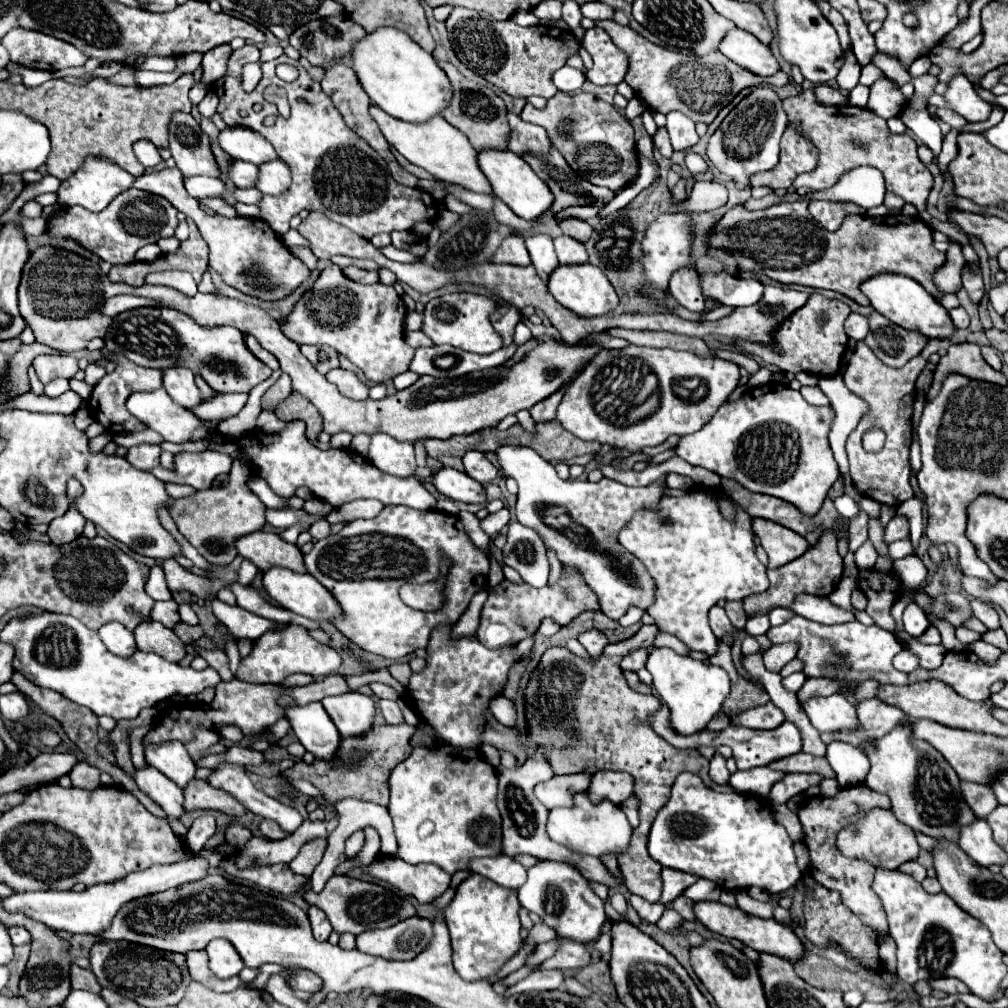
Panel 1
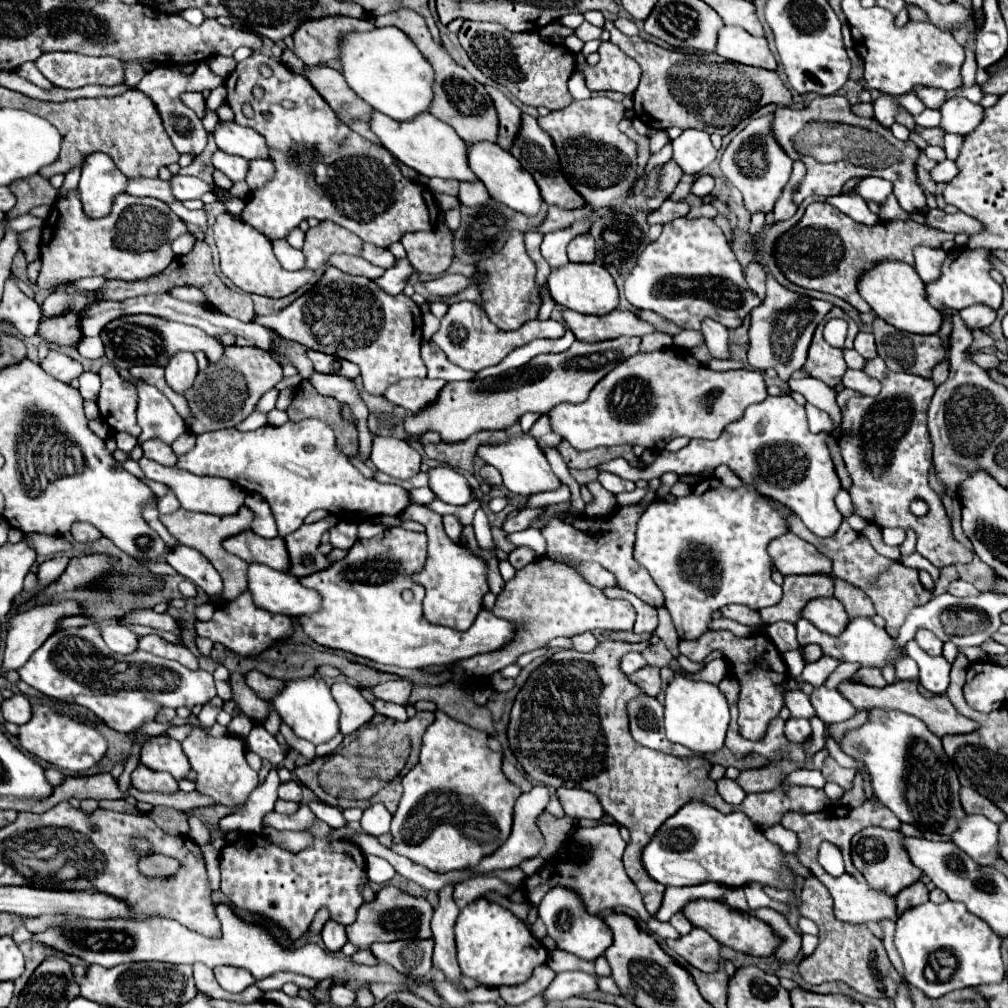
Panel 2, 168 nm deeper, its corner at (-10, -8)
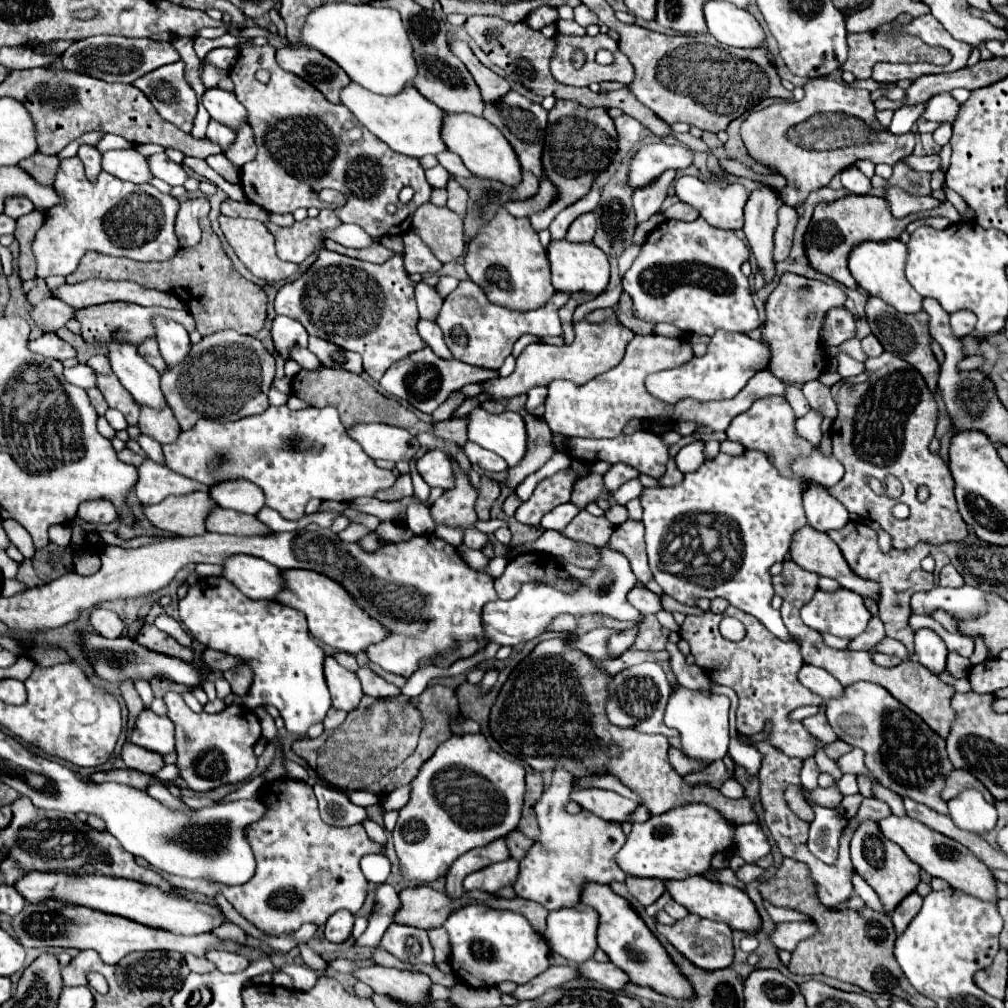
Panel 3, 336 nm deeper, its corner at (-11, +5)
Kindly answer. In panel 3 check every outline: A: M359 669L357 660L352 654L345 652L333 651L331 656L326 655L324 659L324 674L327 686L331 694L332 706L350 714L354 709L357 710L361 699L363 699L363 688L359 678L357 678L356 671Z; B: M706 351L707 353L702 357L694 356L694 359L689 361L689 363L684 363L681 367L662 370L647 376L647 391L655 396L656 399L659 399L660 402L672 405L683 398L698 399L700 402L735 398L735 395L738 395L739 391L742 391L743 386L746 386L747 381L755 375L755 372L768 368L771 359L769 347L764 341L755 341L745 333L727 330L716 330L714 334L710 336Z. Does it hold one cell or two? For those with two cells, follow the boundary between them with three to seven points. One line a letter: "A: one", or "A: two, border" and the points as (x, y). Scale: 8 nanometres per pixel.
A: two, border (332, 655), (342, 666), (355, 672)
B: one

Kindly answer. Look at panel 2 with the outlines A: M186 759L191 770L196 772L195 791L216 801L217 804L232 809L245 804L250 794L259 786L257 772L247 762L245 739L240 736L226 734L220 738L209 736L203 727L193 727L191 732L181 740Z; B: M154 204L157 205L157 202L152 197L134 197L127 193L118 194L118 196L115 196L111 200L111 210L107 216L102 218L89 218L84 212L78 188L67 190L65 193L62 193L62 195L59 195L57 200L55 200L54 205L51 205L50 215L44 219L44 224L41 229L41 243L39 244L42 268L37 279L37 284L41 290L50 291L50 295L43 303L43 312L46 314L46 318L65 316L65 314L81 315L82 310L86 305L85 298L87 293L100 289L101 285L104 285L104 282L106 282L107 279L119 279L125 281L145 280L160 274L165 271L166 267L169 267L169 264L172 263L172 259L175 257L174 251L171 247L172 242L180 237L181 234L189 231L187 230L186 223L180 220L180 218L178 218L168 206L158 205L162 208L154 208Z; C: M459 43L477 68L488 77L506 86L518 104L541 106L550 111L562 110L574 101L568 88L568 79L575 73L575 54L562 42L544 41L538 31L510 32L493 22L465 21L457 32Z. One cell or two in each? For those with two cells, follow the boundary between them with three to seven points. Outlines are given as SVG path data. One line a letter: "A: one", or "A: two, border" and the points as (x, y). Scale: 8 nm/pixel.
A: one
B: two, border (106, 279), (103, 276), (86, 276), (58, 286), (50, 291)
C: one

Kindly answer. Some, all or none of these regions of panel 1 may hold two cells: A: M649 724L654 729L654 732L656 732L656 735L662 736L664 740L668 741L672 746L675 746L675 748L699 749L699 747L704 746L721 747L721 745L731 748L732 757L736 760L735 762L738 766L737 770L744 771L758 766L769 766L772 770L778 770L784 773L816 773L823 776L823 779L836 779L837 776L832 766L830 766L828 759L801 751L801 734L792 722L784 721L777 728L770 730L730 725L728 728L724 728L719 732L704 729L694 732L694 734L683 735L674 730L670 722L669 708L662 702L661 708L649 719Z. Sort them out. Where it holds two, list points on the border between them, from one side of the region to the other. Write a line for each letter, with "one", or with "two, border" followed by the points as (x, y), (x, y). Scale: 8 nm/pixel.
A: two, border (800, 751), (774, 759), (768, 765)

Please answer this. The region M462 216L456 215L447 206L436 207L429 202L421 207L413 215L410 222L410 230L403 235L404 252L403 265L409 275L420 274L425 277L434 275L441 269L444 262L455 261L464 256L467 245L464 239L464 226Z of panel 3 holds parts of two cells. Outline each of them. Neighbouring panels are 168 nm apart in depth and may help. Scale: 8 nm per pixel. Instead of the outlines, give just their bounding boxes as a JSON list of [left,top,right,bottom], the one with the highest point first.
[[410,202,467,264],[403,230,442,277]]

